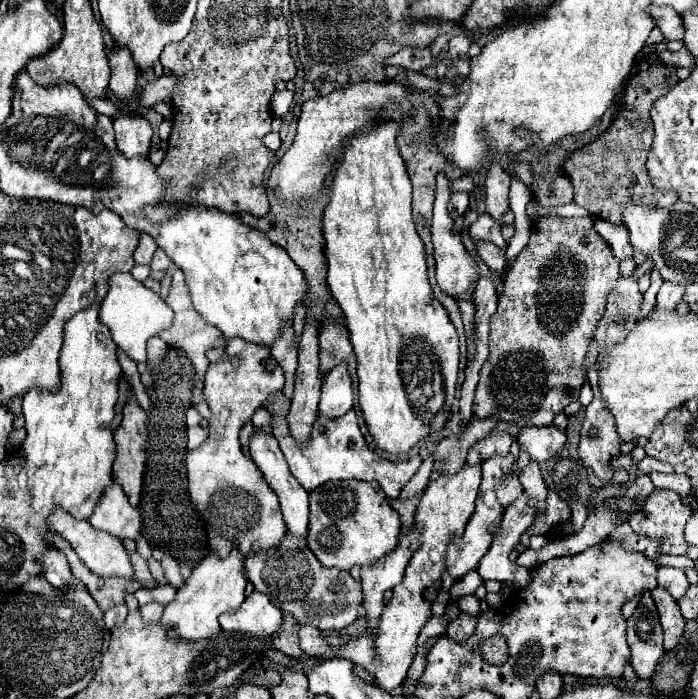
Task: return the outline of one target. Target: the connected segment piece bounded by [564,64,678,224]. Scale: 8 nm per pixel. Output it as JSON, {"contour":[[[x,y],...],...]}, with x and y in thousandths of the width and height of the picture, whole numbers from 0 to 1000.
{"contour":[[[934,92],[926,103],[908,106],[894,129],[897,172],[883,169],[877,180],[831,217],[817,223],[817,240],[808,246],[825,255],[822,289],[837,295],[851,312],[865,312],[877,320],[891,320],[891,298],[900,289],[920,289],[926,295],[960,295],[957,275],[934,269],[926,246],[926,223],[937,200],[937,180],[931,169],[934,149],[968,123],[968,97],[954,92]]]}

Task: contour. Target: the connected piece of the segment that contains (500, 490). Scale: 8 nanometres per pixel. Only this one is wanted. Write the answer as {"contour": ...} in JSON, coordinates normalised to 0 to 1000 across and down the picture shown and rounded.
{"contour":[[[725,681],[719,687],[719,692],[711,698],[711,710],[716,715],[716,721],[725,727],[731,718],[736,718],[745,710],[745,690],[736,681]]]}

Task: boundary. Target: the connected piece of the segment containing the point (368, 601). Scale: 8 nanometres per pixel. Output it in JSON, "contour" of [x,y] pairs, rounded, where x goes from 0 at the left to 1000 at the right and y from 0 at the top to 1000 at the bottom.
{"contour":[[[590,755],[582,767],[573,770],[573,778],[562,793],[544,798],[536,810],[516,815],[524,890],[527,890],[524,896],[530,907],[539,904],[539,893],[550,870],[550,858],[547,858],[550,847],[576,833],[579,815],[599,781],[602,781],[602,764],[596,755]]]}

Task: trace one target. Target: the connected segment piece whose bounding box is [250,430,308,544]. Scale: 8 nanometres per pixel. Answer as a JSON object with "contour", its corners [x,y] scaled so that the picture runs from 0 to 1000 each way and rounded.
{"contour":[[[367,615],[367,621],[358,629],[358,649],[361,649],[361,658],[367,661],[367,667],[375,672],[378,684],[384,687],[387,698],[401,712],[401,724],[404,724],[404,735],[407,735],[407,744],[410,744],[410,753],[413,753],[413,764],[438,778],[438,764],[441,764],[441,704],[415,678],[410,655],[407,655],[404,644],[398,641],[398,629],[393,624],[384,624],[384,621]]]}

